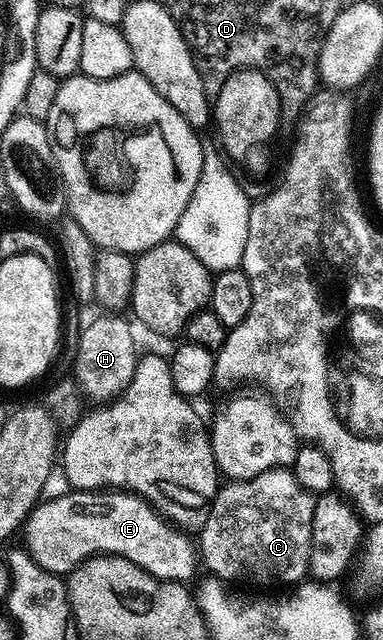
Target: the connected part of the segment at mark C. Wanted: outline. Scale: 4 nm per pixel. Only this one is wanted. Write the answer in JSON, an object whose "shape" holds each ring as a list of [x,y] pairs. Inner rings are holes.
{"shape":[[[293,469],[269,470],[255,478],[230,480],[219,489],[200,531],[200,558],[213,577],[227,584],[297,584],[310,574],[316,498],[296,480]]]}

